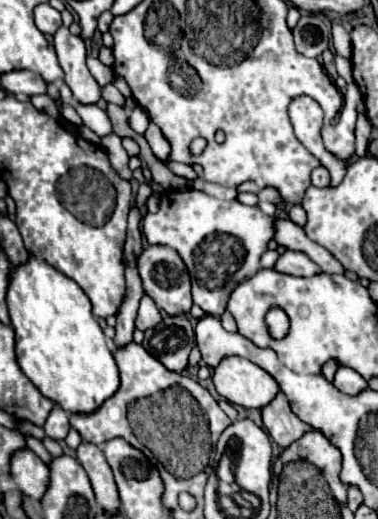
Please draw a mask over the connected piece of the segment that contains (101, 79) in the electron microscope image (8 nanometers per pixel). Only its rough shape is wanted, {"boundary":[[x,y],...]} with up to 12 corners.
{"boundary":[[94,57],[86,65],[100,87],[114,79],[112,67]]}

